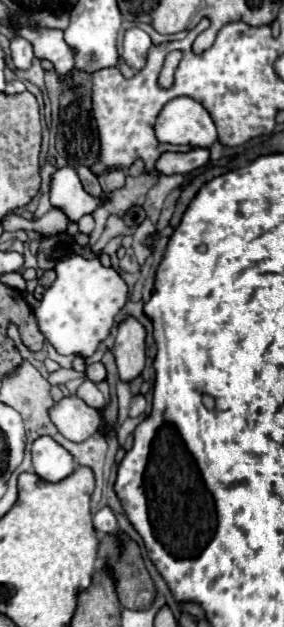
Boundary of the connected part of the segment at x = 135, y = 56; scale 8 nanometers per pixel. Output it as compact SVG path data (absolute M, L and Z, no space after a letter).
M137 26L125 30L125 36L123 36L123 60L133 70L141 70L145 66L145 58L147 58L149 48L151 48L151 38L149 38L147 32L143 32Z

